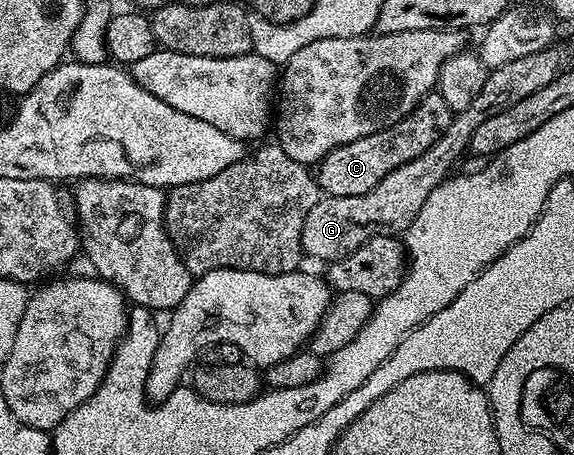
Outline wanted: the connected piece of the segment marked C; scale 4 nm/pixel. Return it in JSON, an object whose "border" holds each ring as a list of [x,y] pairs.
{"border":[[[440,92],[429,94],[403,120],[391,124],[391,128],[383,128],[379,132],[371,132],[371,136],[363,136],[359,140],[351,140],[347,144],[337,146],[315,166],[315,177],[320,189],[328,197],[359,196],[363,192],[371,192],[383,176],[395,172],[407,160],[415,160],[431,148],[447,132],[453,123],[454,111],[447,108],[447,100],[443,100]]]}

